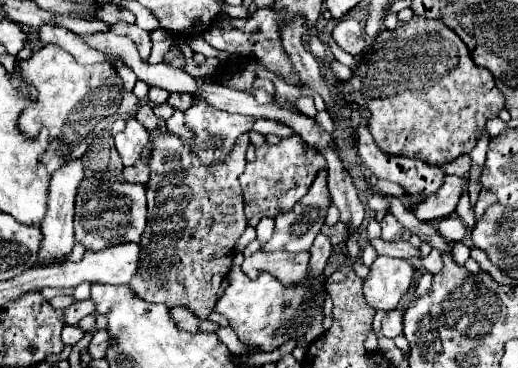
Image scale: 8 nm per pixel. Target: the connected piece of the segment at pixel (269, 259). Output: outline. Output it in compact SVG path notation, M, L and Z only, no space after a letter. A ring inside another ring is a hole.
M256 251L250 257L244 257L242 271L250 277L256 279L258 273L270 271L274 277L278 277L282 283L292 285L300 283L308 275L308 261L310 253L264 253Z

